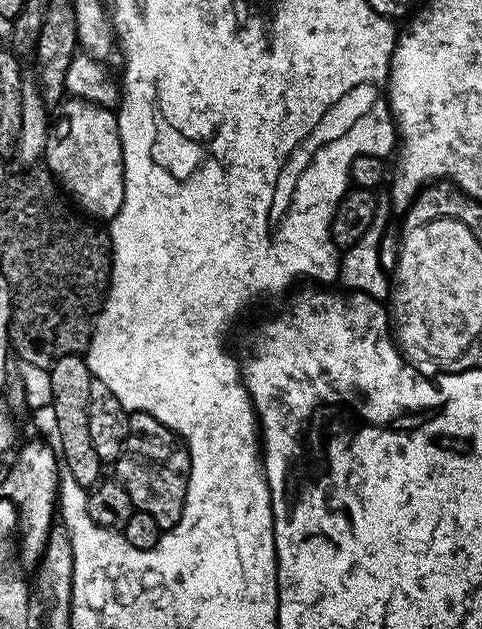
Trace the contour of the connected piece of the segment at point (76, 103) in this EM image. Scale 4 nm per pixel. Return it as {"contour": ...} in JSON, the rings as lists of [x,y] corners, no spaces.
{"contour":[[[73,98],[67,99],[61,108],[62,117],[53,121],[46,143],[45,167],[87,217],[109,222],[120,210],[126,189],[118,116],[99,104]]]}

